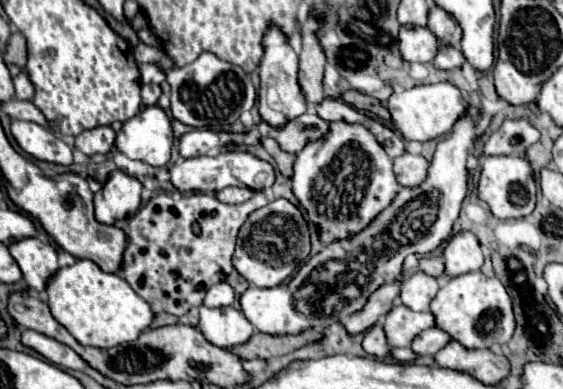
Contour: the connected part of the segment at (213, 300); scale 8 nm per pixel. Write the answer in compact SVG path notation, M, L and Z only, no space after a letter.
M219 282L219 284L213 284L213 286L207 290L207 296L205 296L205 300L203 300L203 306L207 306L207 308L231 306L233 298L235 298L233 288L231 288L227 282Z

